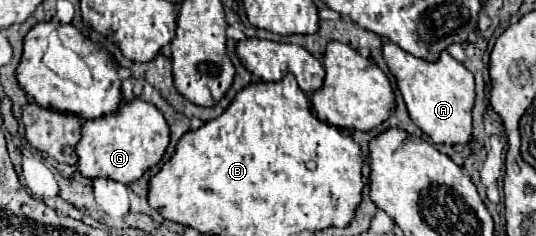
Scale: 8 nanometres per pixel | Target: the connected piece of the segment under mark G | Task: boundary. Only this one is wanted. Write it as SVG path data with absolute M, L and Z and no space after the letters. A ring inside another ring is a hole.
M133 99L121 103L115 113L107 113L99 119L89 119L81 125L81 139L75 147L77 167L83 177L107 177L119 183L137 181L149 167L157 165L169 145L169 125L161 111L143 101Z

